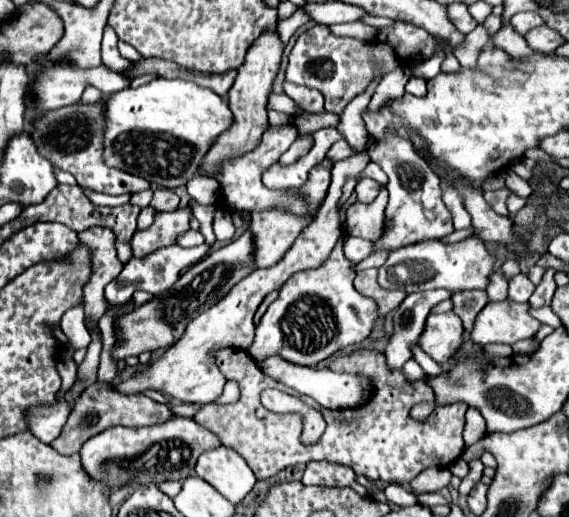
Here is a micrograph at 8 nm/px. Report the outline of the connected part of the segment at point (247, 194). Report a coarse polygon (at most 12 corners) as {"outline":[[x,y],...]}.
{"outline":[[292,125],[266,129],[260,145],[218,175],[226,207],[248,213],[276,205],[306,215],[302,199],[260,181],[296,141]]}

